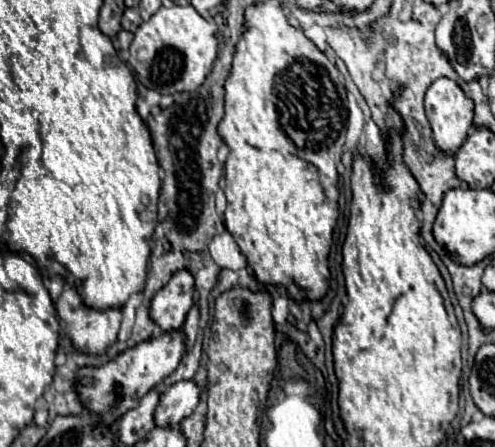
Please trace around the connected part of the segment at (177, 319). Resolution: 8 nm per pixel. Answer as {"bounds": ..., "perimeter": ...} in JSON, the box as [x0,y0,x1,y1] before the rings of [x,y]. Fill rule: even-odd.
{"bounds":[150,270,194,332],"perimeter":[[[178,270],[172,274],[168,284],[154,296],[150,316],[164,332],[178,330],[182,328],[186,314],[194,304],[192,296],[194,296],[194,276],[188,270]]]}

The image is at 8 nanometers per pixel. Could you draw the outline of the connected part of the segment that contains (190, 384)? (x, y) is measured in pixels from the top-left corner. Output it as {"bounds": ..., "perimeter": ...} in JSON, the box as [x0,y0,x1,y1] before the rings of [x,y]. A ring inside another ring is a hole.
{"bounds":[156,380,200,426],"perimeter":[[[180,380],[162,392],[162,402],[156,410],[158,426],[178,426],[188,418],[200,400],[200,388],[194,380]]]}

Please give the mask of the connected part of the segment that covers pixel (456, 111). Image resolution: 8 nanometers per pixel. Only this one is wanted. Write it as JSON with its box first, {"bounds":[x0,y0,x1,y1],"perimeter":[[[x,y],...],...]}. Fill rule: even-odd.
{"bounds":[424,78,474,154],"perimeter":[[[438,78],[426,92],[424,98],[424,108],[426,108],[426,118],[432,128],[432,140],[436,148],[444,154],[454,154],[464,140],[468,138],[468,132],[472,128],[472,116],[474,116],[474,102],[458,88],[456,82],[448,78]]]}

